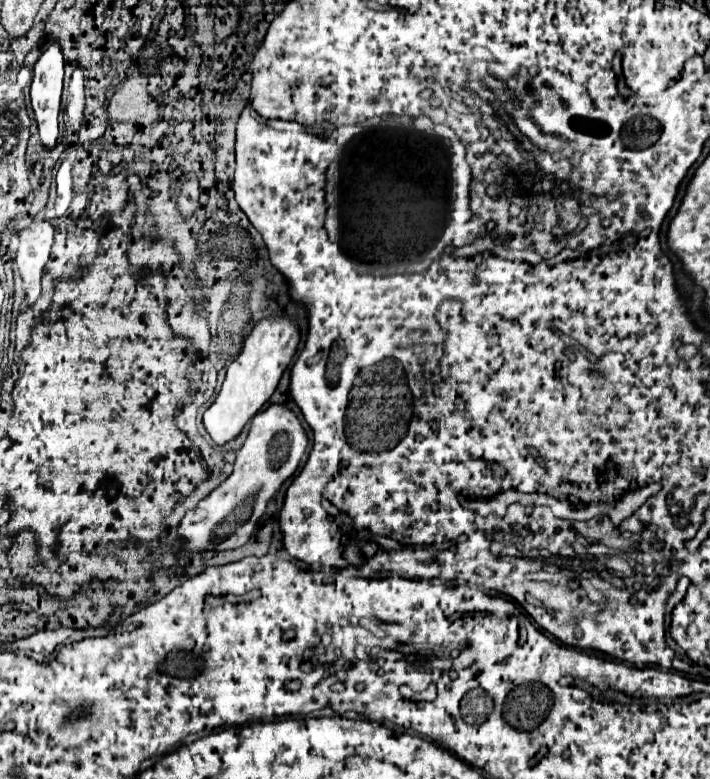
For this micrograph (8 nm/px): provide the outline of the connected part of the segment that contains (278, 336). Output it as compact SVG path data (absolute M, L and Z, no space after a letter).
M273 316L255 324L253 332L247 336L243 352L229 364L225 382L219 396L203 414L203 426L217 446L233 442L247 422L263 408L263 404L273 396L283 372L291 364L299 344L299 330L289 316Z

